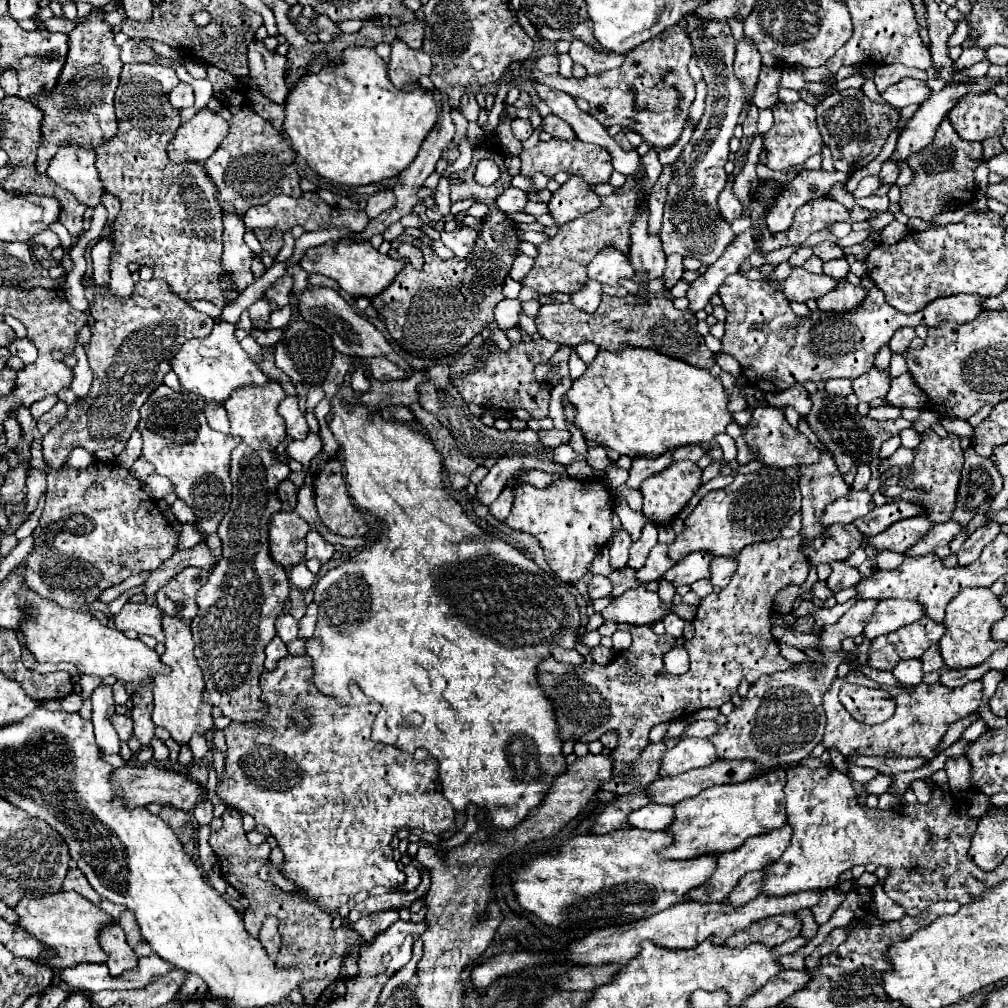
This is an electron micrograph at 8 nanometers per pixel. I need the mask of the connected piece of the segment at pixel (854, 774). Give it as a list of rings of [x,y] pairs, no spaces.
[[[850,766],[850,778],[856,782],[870,782],[872,778],[876,778],[880,772],[872,770],[872,768],[862,768],[862,766]]]

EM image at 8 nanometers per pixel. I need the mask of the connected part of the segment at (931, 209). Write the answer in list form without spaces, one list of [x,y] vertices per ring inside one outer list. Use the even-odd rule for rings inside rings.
[[[948,116],[942,120],[934,142],[924,148],[918,154],[912,154],[908,160],[908,166],[914,172],[912,184],[900,188],[900,208],[906,216],[918,216],[922,220],[932,220],[936,214],[958,208],[962,204],[968,204],[974,194],[974,170],[982,162],[982,144],[980,142],[968,142],[956,136],[956,130],[952,128]]]

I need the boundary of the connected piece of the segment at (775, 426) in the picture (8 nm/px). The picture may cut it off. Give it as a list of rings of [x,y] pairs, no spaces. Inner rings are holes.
[[[757,407],[752,413],[752,422],[744,428],[744,440],[748,448],[756,454],[756,460],[770,466],[770,468],[790,468],[800,464],[818,462],[818,448],[798,430],[792,428],[783,410],[776,407]]]

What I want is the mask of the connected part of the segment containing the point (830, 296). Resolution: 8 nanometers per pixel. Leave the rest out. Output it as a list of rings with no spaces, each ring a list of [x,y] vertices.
[[[840,280],[836,290],[828,292],[826,296],[818,298],[816,302],[822,312],[850,312],[850,310],[860,308],[864,296],[866,296],[864,288],[852,286],[848,280]]]

